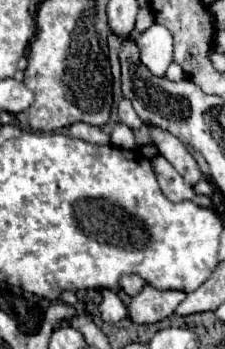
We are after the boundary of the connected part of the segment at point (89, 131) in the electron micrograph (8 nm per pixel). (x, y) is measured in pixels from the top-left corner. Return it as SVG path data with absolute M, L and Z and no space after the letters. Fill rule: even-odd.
M73 123L69 127L69 133L75 137L75 139L81 139L81 141L89 141L93 145L111 145L111 137L107 133L103 133L99 127L93 127L93 125L87 125L87 123Z

